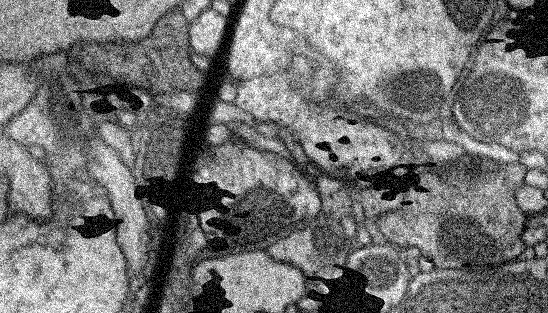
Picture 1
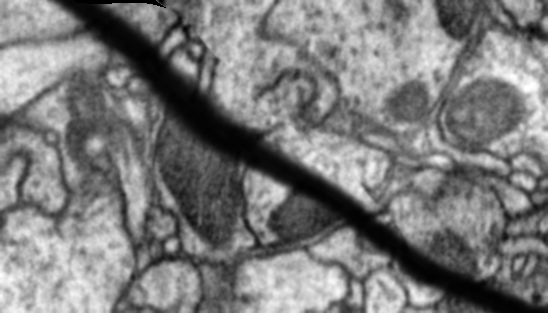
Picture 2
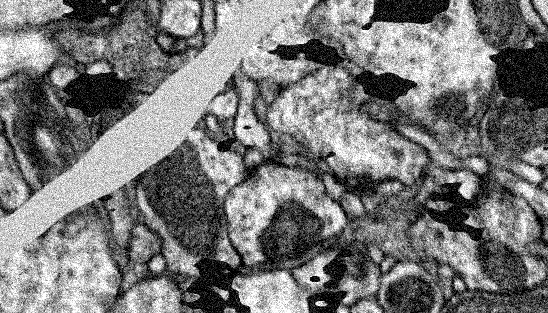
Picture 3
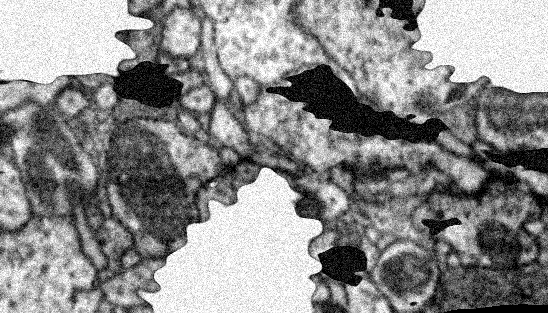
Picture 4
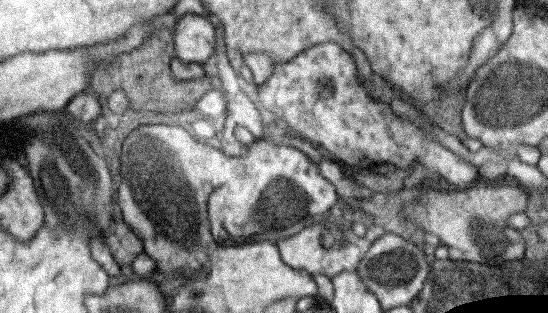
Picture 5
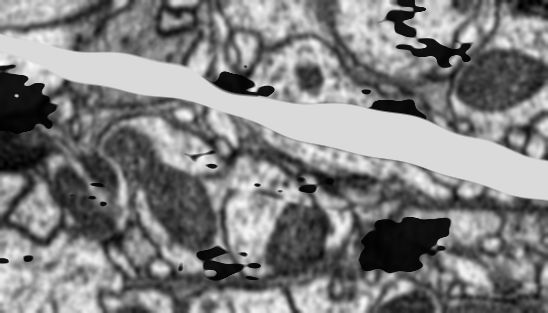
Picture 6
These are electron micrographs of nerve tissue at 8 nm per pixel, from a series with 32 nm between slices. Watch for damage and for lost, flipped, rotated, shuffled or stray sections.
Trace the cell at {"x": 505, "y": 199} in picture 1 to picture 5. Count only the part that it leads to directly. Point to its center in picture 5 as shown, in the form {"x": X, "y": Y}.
{"x": 472, "y": 224}

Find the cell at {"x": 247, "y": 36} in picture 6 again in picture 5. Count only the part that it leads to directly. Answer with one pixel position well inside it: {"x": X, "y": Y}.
{"x": 262, "y": 68}

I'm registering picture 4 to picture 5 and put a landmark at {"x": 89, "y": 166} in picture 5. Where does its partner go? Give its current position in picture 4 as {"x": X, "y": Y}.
{"x": 76, "y": 160}

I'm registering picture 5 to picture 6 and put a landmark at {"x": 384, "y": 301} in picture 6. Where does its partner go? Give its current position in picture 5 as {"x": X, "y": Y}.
{"x": 372, "y": 254}

